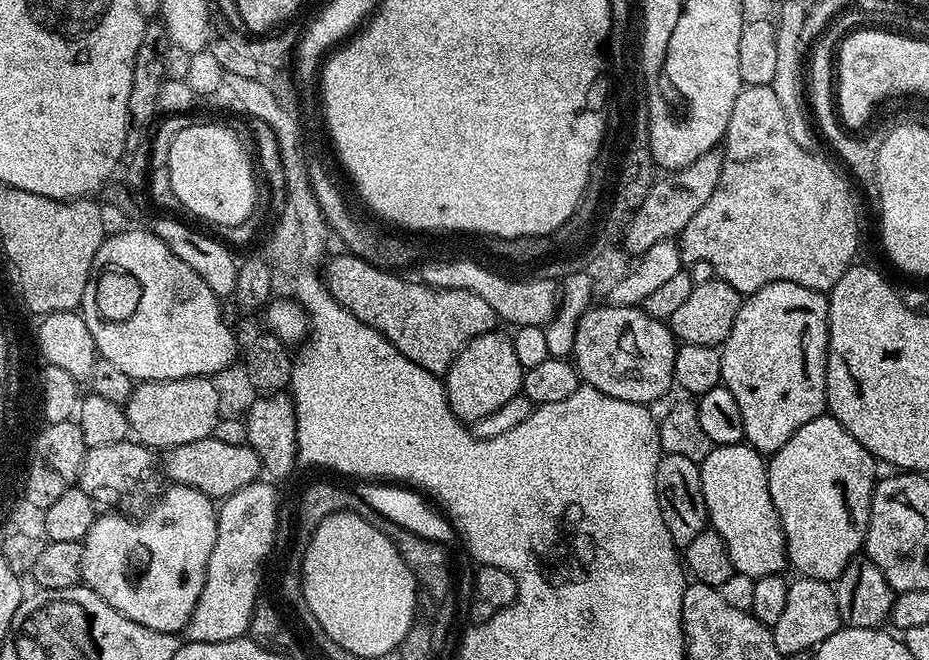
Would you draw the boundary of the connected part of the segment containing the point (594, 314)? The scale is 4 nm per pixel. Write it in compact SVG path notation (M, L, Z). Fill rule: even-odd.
M611 302L605 303L605 308L593 306L588 309L586 314L582 314L582 318L578 322L578 328L574 334L574 350L572 351L571 359L576 365L577 372L580 373L581 381L587 387L594 390L602 390L602 394L610 394L610 398L622 398L622 402L634 402L635 404L642 404L645 406L655 405L655 400L660 400L668 392L668 387L673 387L676 375L674 374L674 358L676 357L676 350L678 341L672 334L671 327L663 320L655 320L652 316L647 316L644 313L643 307L640 306L625 306L623 304L614 304Z

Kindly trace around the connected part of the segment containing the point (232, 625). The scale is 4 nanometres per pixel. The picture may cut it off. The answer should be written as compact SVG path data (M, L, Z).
M259 480L244 486L225 497L217 509L215 544L207 563L207 578L194 614L182 633L189 643L241 639L251 627L253 610L261 595L264 562L275 547L280 509L278 492L268 482Z

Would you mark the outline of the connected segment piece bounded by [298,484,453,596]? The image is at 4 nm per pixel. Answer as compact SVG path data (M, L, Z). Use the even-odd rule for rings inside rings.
M340 484L310 485L301 494L300 504L298 503L298 528L300 524L304 534L311 534L326 517L335 512L356 512L362 518L366 518L366 522L370 522L378 530L382 530L382 534L389 536L396 544L396 549L402 554L406 566L416 575L417 585L425 593L436 592L436 596L440 596L440 592L449 592L453 587L452 576L448 573L447 550L449 549L443 543L419 537L418 534L411 533L410 530L404 529L397 522L383 517L377 510L368 506L351 487L343 488Z

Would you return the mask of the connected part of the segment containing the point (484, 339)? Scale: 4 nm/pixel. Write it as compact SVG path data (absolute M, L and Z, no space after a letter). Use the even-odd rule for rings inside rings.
M497 330L475 336L456 355L448 371L443 373L448 405L462 422L475 422L486 418L486 414L494 414L498 406L506 406L510 398L521 395L526 369L520 365L515 356L511 339L507 335L503 336L502 332Z

